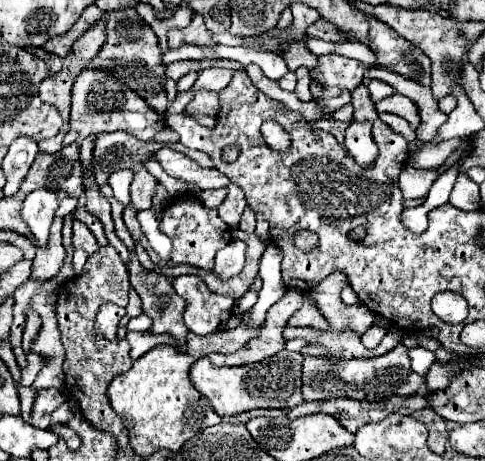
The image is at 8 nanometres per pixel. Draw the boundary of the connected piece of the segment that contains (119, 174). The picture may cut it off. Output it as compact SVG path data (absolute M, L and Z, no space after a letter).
M121 169L121 171L115 171L111 173L111 177L109 177L109 185L111 185L113 193L115 193L115 199L121 201L125 207L129 207L129 203L131 203L130 185L133 177L133 169Z

